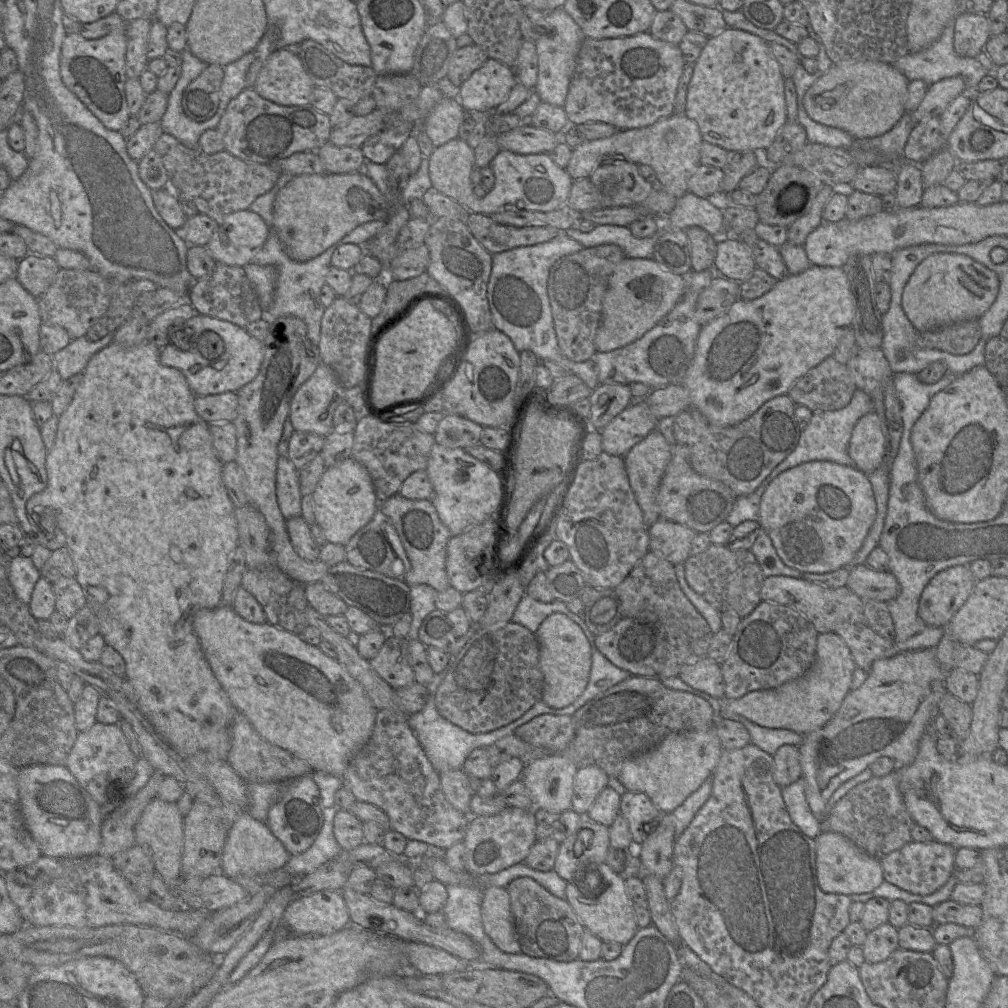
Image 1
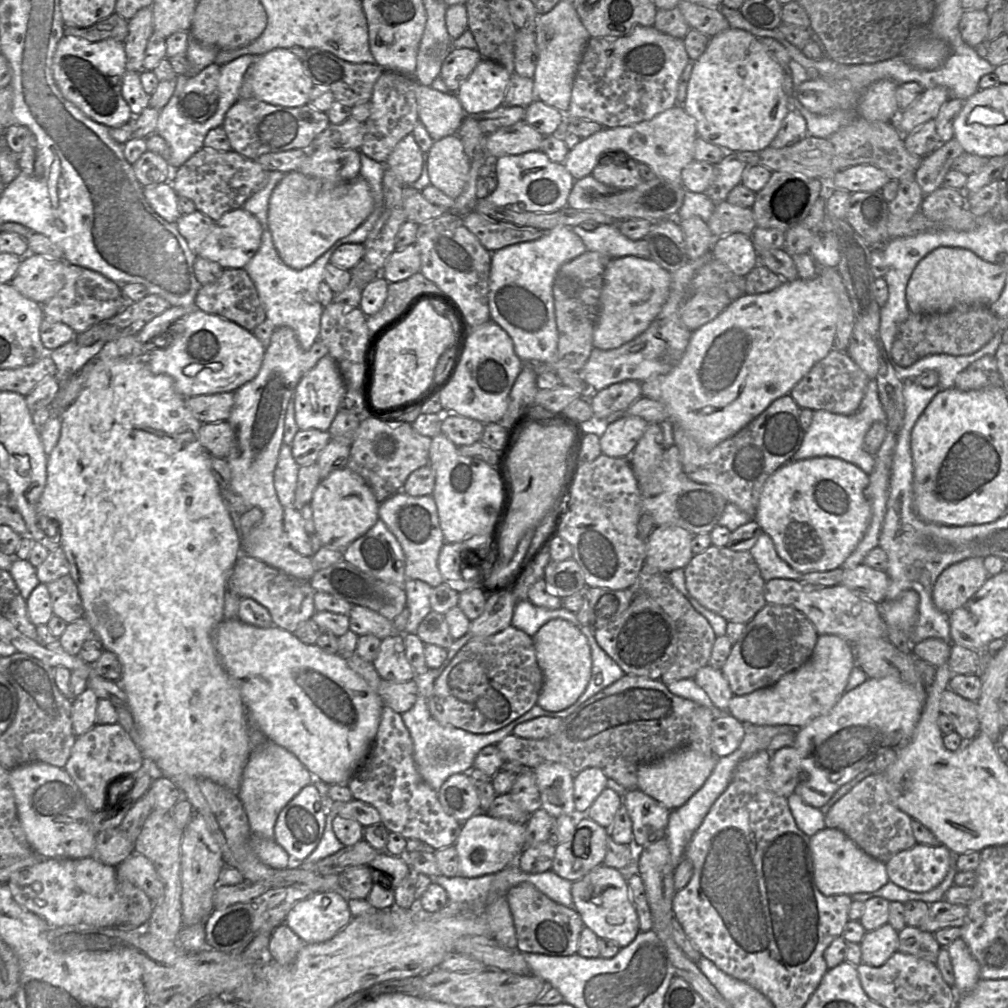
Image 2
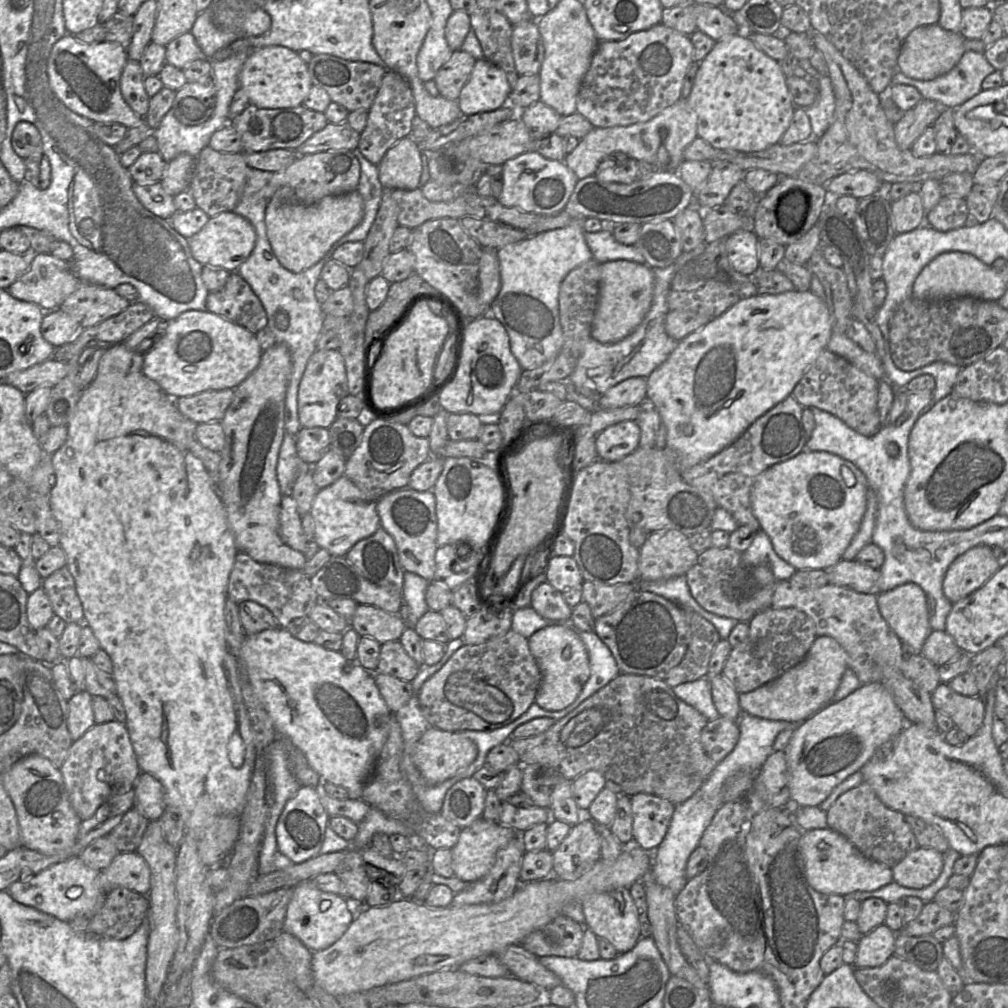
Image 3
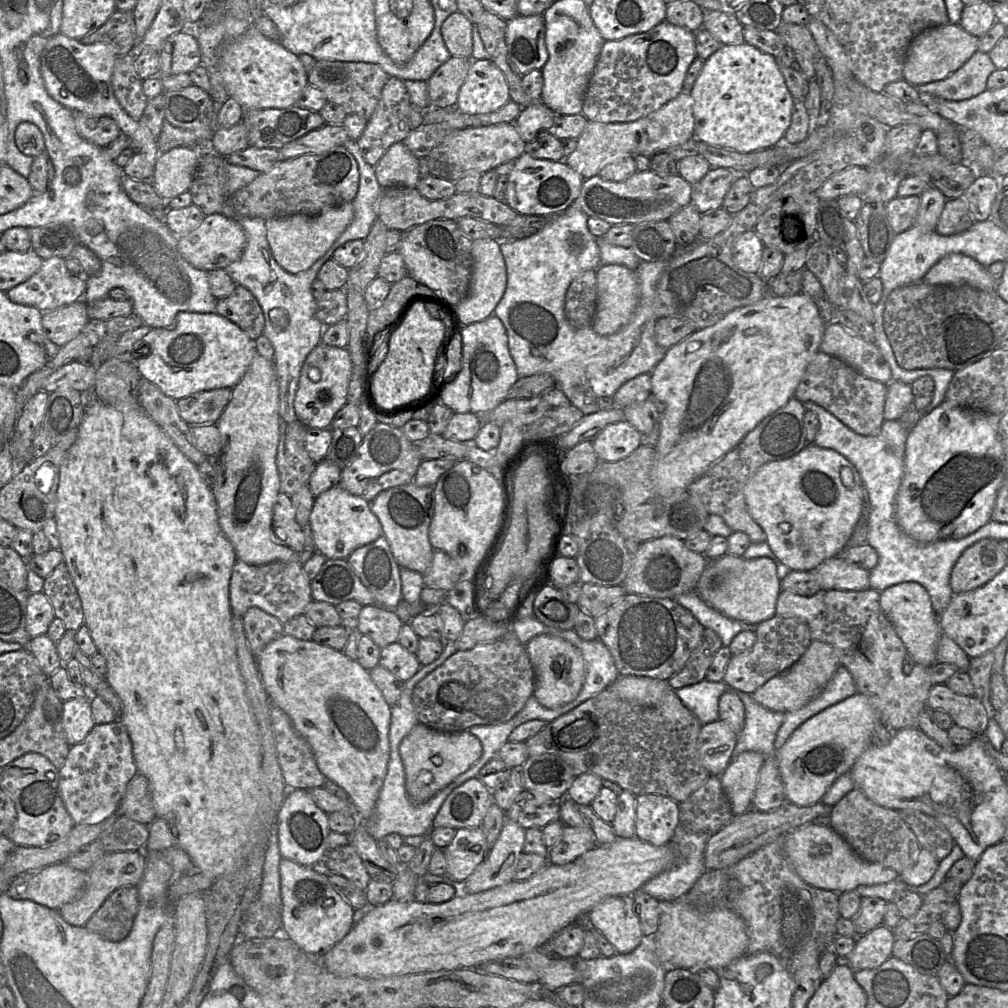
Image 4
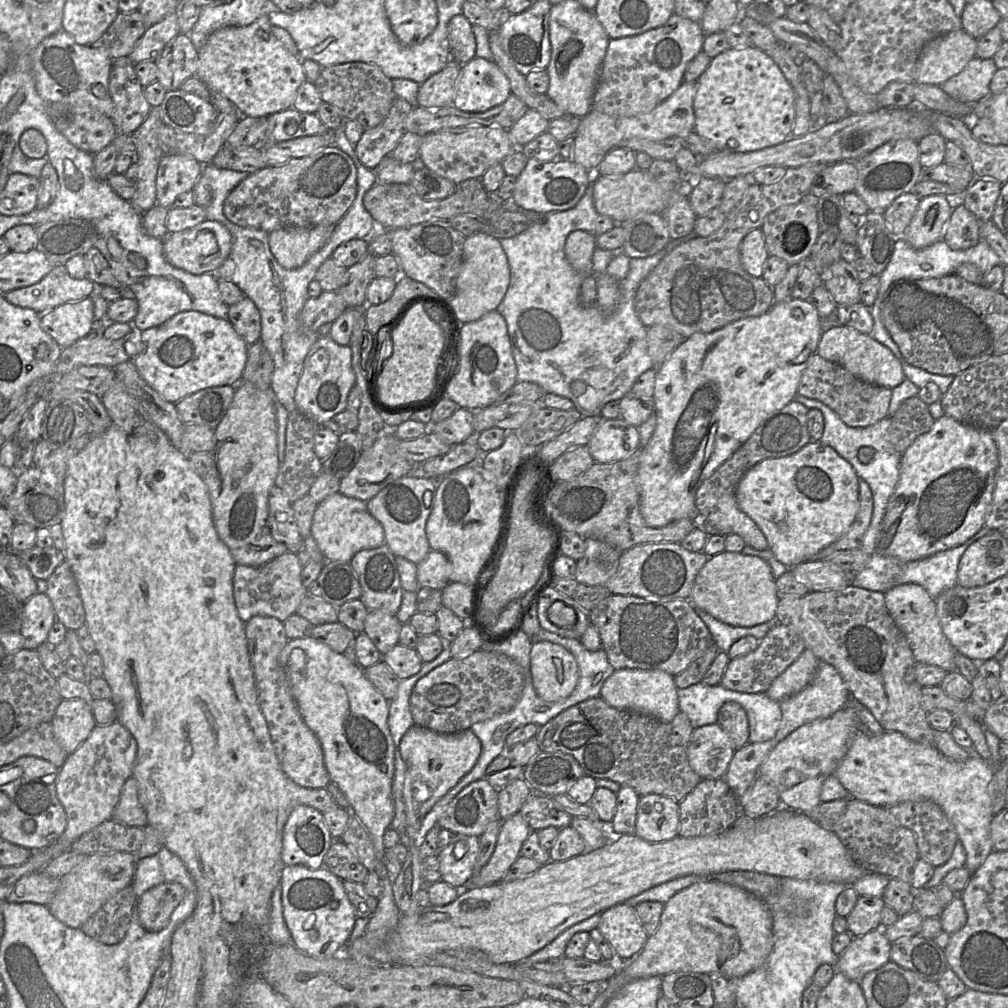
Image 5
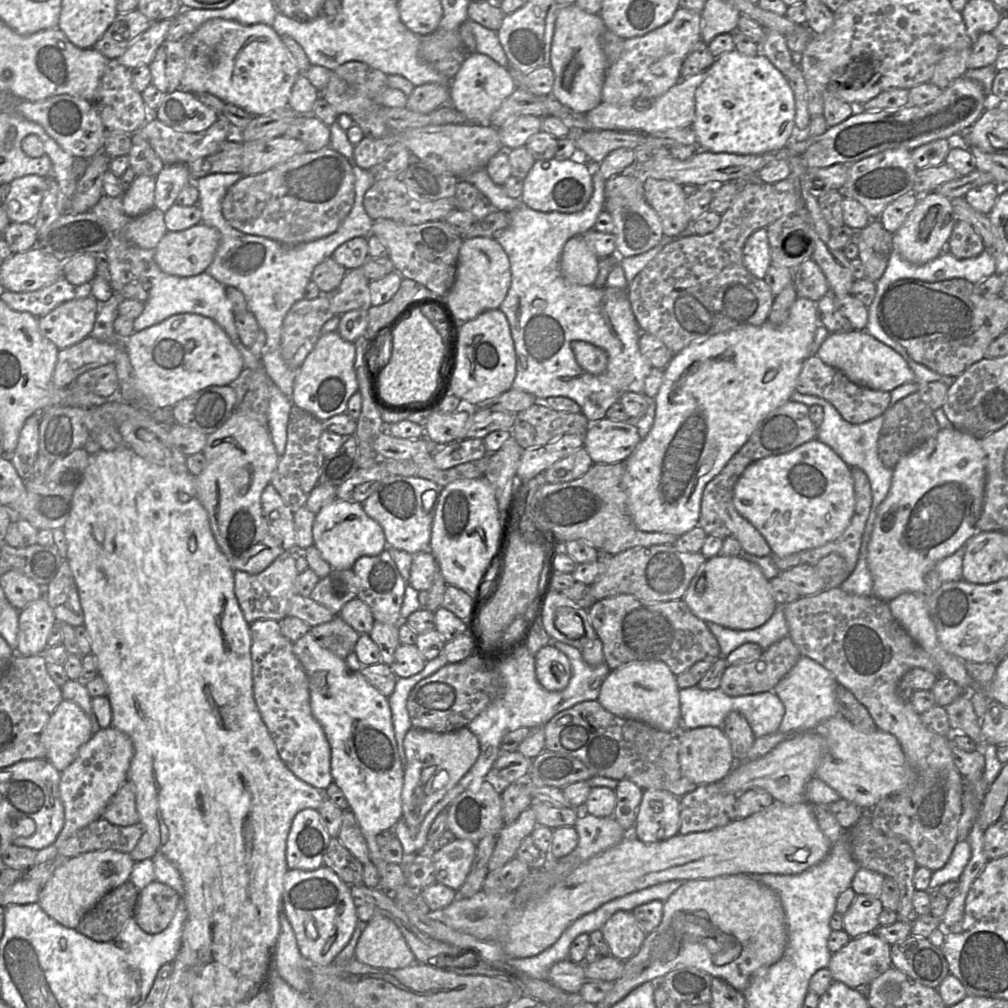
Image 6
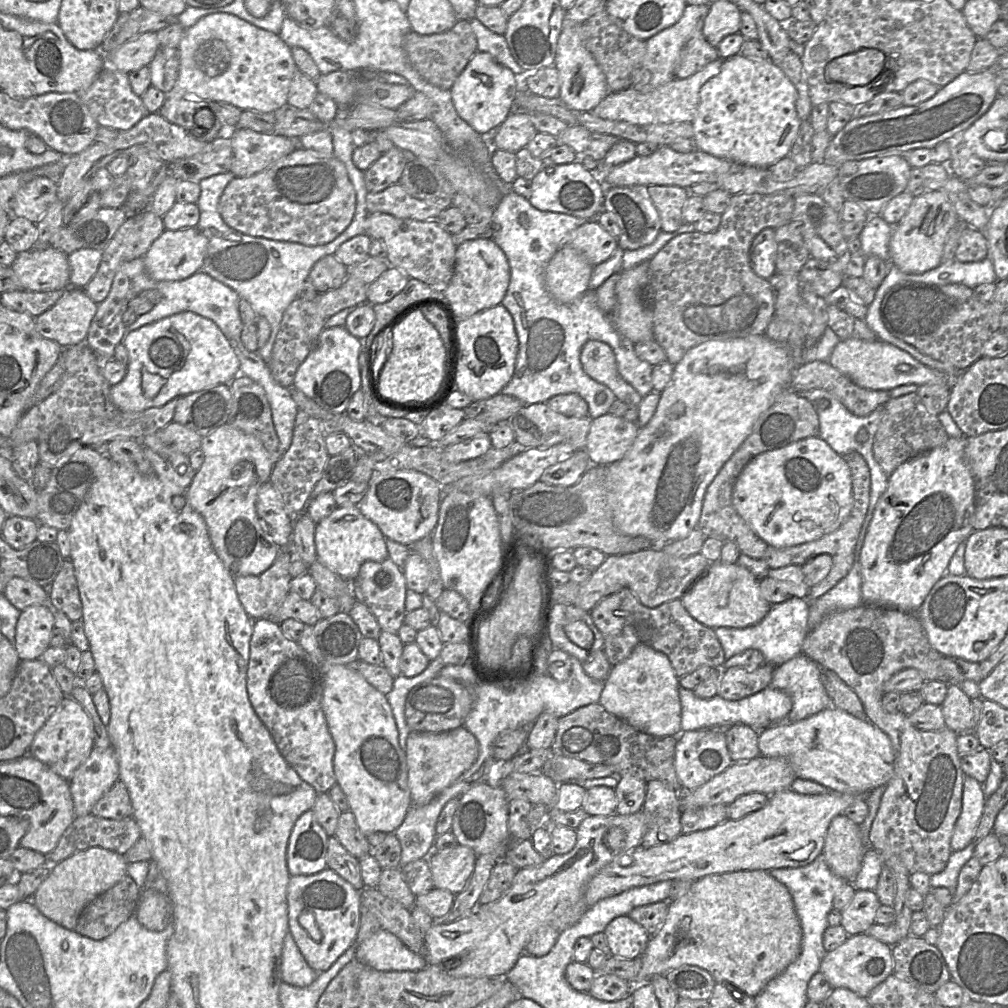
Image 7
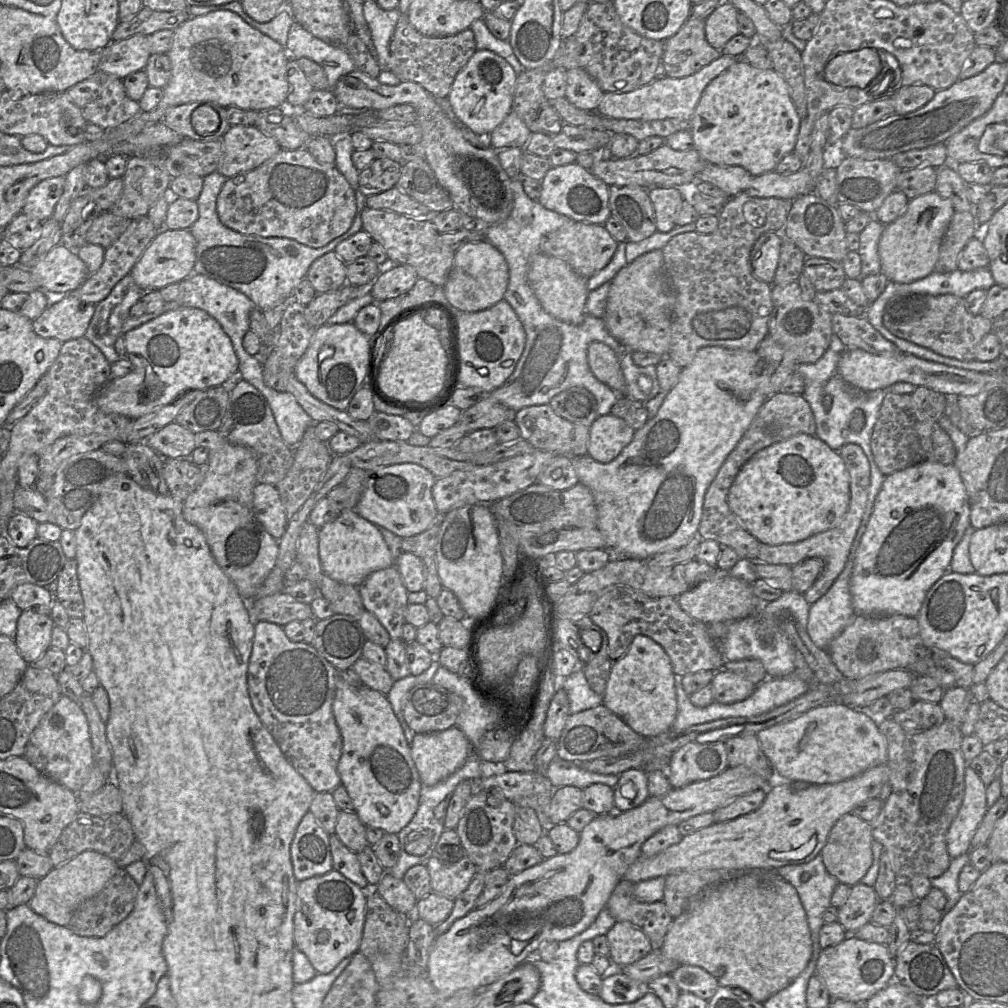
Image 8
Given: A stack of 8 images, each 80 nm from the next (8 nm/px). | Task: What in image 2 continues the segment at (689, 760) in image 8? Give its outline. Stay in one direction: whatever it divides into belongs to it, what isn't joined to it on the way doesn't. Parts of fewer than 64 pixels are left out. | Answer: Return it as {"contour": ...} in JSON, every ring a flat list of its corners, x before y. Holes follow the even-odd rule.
{"contour":[[725,713,713,720,711,743,713,754,717,758,725,757,734,752,742,743,745,735,745,724]]}

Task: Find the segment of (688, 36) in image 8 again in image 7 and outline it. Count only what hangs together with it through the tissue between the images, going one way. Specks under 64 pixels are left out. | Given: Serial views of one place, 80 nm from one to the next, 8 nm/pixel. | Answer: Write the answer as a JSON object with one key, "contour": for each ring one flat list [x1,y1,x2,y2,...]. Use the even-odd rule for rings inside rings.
{"contour":[[702,30,697,31,680,53,675,77,685,79,719,58,716,47,709,44]]}

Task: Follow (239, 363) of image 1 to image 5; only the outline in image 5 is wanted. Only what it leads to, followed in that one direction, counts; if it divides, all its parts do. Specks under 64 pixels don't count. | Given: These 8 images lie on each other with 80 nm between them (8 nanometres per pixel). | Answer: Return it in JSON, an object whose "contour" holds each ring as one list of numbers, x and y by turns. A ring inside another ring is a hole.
{"contour":[[184,311,158,327,142,331,141,341,142,353,139,353,132,362,141,377,171,403,175,404,206,388,236,385,243,380,242,374,248,358,249,345,237,334,228,319,219,319,197,311]]}

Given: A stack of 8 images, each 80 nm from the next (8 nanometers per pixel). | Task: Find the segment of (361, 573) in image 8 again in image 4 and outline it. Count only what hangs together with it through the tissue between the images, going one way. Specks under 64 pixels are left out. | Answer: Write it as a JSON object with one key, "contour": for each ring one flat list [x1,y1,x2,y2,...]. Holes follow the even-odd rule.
{"contour":[[339,484,315,497,309,524,316,552,323,554,327,560,347,559,357,548,382,536,382,525,372,512,370,502,349,493]]}

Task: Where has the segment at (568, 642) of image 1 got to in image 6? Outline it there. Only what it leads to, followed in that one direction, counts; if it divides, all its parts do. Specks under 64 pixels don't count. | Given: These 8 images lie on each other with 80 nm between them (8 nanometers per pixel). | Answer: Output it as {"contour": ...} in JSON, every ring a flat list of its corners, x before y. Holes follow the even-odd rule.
{"contour":[[547,645,536,653,534,659,537,679,546,690,560,691,568,685,571,665,563,652]]}

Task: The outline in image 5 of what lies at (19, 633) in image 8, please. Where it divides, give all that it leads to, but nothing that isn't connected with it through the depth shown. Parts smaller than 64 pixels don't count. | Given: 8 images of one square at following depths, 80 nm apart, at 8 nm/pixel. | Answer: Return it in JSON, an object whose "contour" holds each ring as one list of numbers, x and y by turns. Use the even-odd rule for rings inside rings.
{"contour":[[36,593,26,600,20,629,24,638,23,648,37,650,47,643,48,633,56,621,53,605,46,594]]}

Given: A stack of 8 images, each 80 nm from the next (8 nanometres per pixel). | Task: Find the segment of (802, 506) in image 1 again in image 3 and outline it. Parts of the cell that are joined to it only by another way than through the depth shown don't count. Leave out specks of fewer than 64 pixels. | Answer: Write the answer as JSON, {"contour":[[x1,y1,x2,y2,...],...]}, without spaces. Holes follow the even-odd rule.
{"contour":[[803,450,797,456,775,464,759,474,751,487,750,502,760,530,767,534,780,558,797,571,827,569,842,559,856,535,867,508,868,488,865,475,852,462,828,452],[842,467,849,468,854,474,854,486,848,487,845,484,841,476]]}

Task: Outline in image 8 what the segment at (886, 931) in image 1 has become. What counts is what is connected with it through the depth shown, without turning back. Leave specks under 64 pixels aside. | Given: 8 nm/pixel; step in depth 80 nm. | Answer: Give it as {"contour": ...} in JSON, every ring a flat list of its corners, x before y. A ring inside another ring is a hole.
{"contour":[[848,935,840,943,821,949,816,961,816,975,824,982,832,999,862,1004,895,980,894,959,888,947]]}

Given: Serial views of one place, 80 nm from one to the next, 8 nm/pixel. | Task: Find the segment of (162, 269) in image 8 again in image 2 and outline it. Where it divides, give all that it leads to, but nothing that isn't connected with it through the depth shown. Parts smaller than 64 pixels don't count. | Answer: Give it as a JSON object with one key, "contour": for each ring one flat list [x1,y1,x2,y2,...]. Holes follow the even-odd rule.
{"contour":[[239,208,225,213,214,221,209,233,193,245,197,256,216,262,223,269,242,269,252,259,261,245,263,229,258,219]]}

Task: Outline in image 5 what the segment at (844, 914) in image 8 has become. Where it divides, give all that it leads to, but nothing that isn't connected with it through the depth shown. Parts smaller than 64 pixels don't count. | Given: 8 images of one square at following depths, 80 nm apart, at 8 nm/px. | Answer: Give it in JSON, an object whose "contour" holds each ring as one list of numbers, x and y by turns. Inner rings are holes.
{"contour":[[859,896,851,913,846,917,849,932,861,937,873,930,882,929,882,910,885,903,881,897]]}

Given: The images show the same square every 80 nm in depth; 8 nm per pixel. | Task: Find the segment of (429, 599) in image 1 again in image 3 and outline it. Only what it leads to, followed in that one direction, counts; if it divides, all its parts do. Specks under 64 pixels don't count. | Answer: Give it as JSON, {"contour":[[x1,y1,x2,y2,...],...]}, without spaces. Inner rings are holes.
{"contour":[[408,571,404,572,403,579,403,602,405,602,410,609,410,614,406,621,406,624,408,627,412,627,414,629,417,621,429,609,425,600,425,594,430,581,415,573]]}

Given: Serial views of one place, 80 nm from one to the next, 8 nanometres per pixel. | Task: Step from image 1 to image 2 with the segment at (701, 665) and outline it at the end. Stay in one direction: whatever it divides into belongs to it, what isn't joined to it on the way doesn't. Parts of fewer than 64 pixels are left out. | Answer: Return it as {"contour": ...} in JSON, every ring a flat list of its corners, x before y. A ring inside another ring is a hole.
{"contour":[[708,664,698,670,693,680,707,693,718,709,727,712,729,701,734,695,721,670]]}

